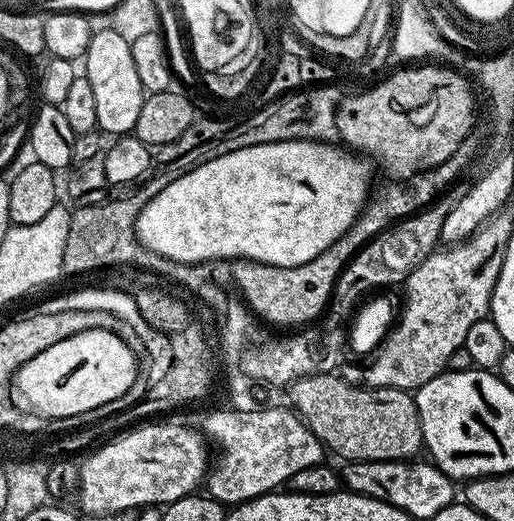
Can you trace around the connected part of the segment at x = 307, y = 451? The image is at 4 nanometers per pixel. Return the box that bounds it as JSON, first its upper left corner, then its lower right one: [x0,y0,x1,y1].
[203,407,327,505]

